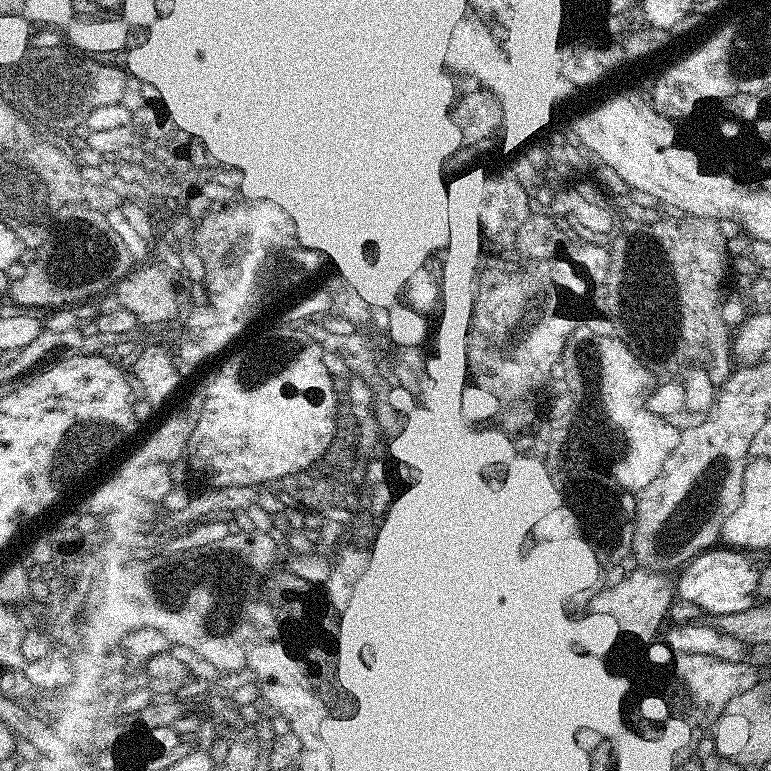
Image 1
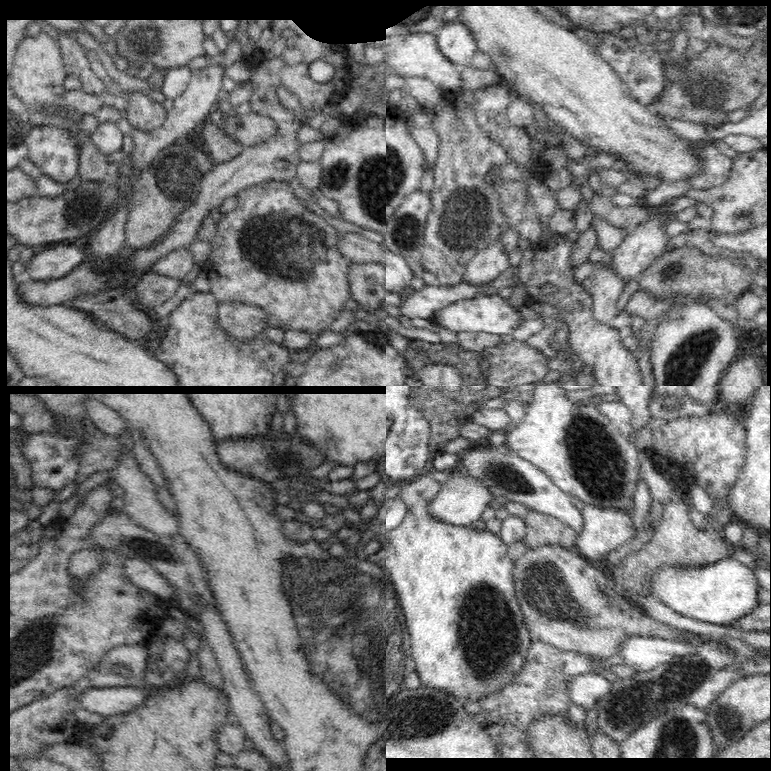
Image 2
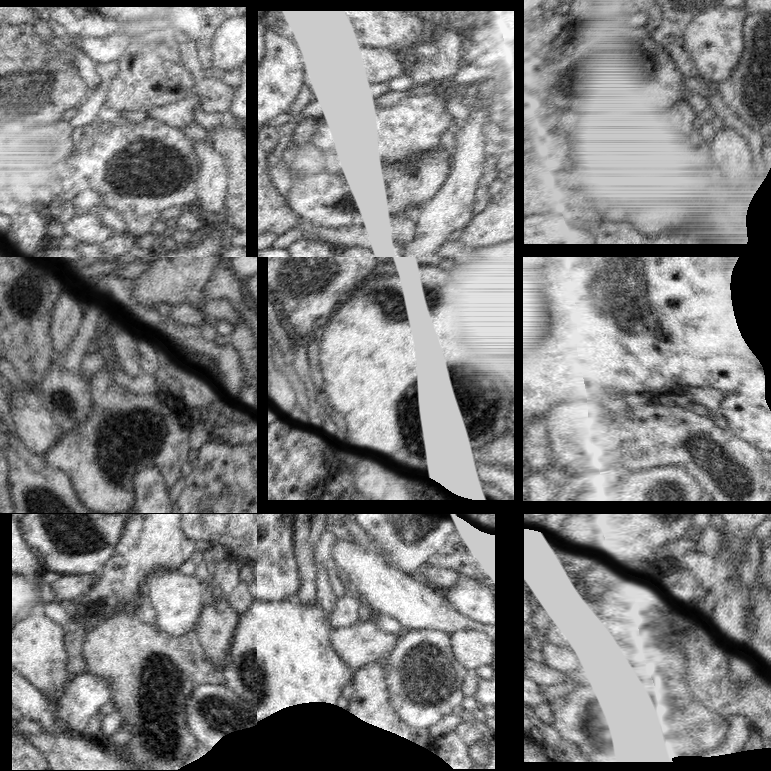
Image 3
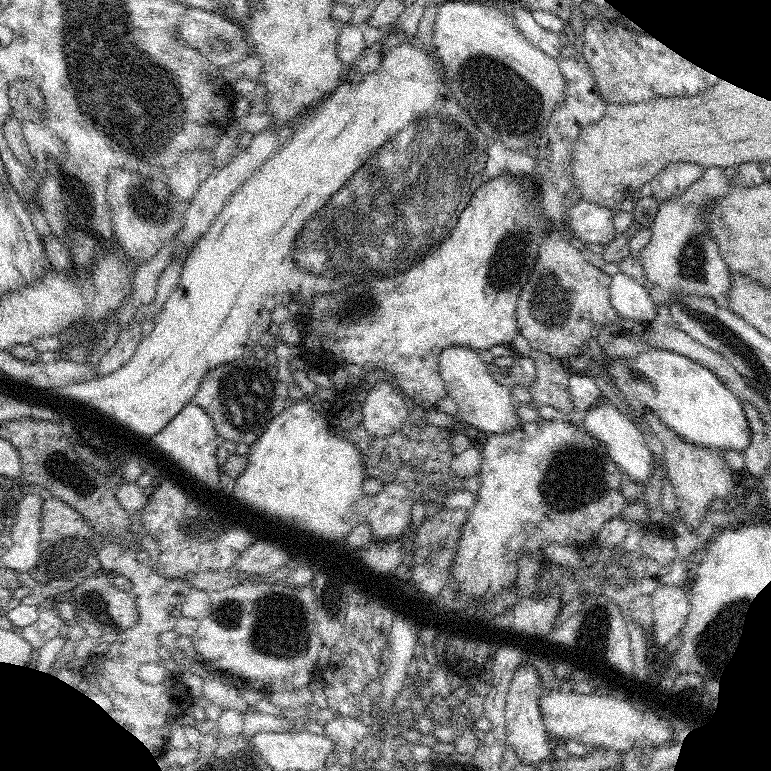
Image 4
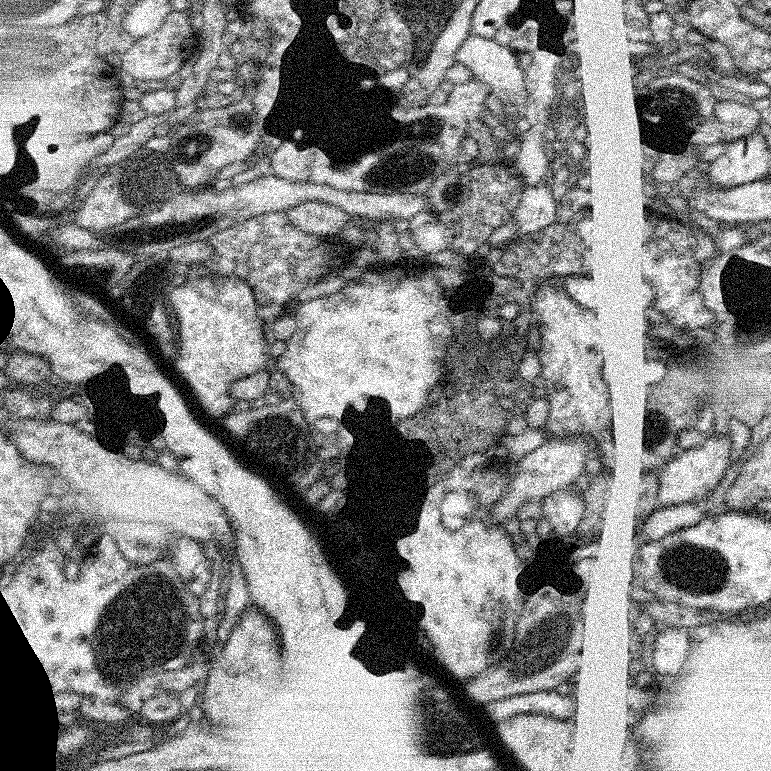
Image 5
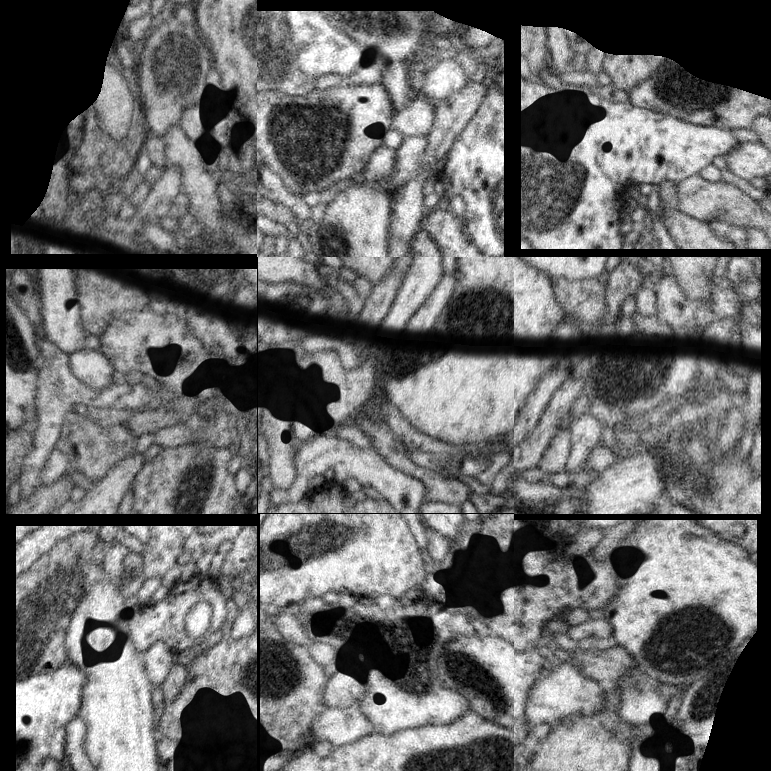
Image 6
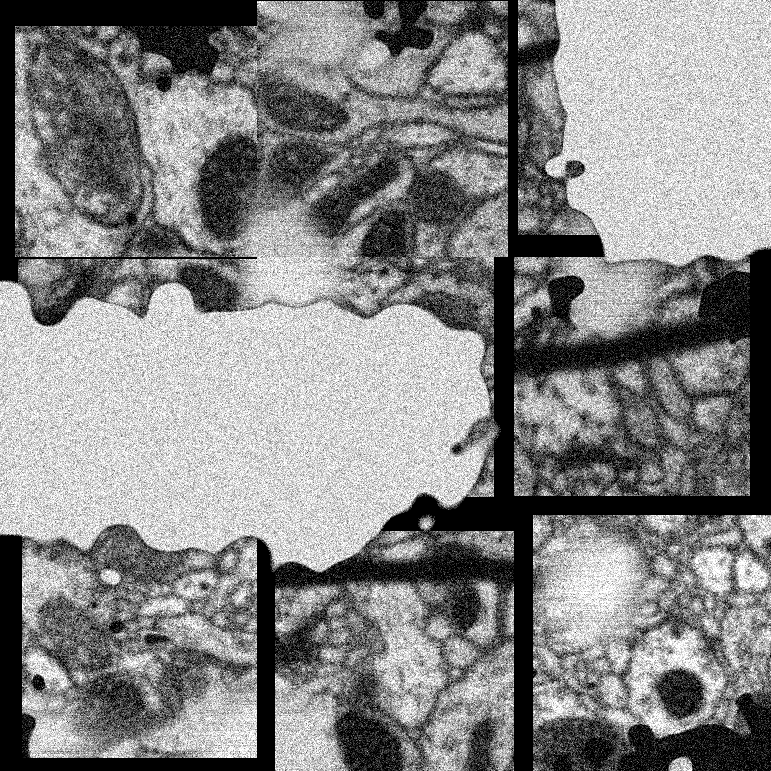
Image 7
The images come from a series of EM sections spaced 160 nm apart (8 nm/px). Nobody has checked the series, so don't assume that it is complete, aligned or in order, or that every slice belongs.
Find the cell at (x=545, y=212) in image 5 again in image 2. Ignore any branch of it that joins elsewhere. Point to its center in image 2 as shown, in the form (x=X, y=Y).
(x=419, y=305)

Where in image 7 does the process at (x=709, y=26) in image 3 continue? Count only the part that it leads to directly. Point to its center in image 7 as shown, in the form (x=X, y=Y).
(x=50, y=677)

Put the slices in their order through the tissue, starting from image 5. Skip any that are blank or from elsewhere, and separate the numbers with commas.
5, 4, 2, 7, 1, 6, 3

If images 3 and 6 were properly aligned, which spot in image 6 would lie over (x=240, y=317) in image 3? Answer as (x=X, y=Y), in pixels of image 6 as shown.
(x=350, y=460)

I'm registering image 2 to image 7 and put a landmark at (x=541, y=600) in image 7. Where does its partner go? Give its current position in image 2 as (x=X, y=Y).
(x=253, y=95)

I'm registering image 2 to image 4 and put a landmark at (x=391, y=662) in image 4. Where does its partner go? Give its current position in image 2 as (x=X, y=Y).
(x=496, y=216)

